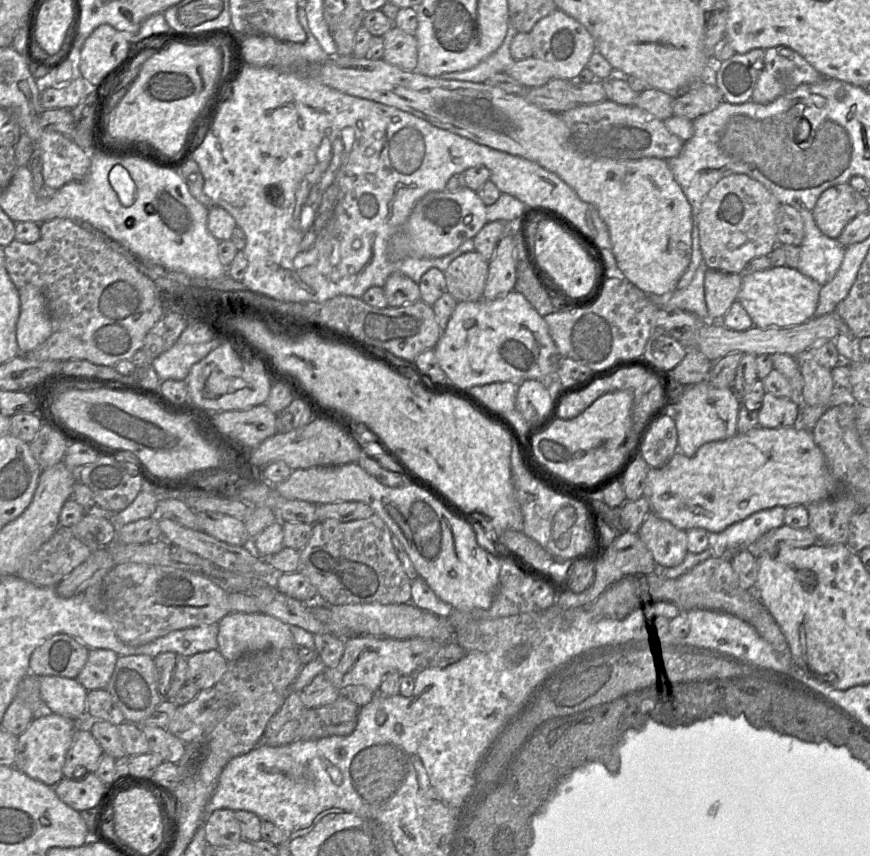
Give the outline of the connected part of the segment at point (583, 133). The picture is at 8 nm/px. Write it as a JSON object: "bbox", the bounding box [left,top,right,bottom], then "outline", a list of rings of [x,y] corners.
{"bbox":[559,99,684,160],"outline":[[[609,99],[582,104],[559,114],[570,129],[571,147],[590,157],[635,160],[645,157],[674,158],[684,141],[671,133],[664,122],[637,106],[621,105]]]}

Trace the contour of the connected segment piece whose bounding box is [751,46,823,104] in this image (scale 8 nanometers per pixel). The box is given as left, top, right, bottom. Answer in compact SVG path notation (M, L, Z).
M777 46L765 50L765 65L751 100L768 104L802 84L819 82L823 77L797 52Z

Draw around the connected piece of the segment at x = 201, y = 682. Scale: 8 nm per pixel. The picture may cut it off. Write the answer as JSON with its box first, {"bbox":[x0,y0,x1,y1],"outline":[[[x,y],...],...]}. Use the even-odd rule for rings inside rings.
{"bbox":[186,650,228,691],"outline":[[[219,650],[194,654],[187,659],[186,683],[200,691],[215,686],[227,671],[228,662]]]}

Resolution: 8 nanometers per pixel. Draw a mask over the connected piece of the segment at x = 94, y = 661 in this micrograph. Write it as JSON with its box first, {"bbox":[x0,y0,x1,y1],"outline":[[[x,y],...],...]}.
{"bbox":[76,649,118,690],"outline":[[[108,649],[89,650],[88,659],[76,678],[87,690],[105,689],[113,674],[118,655]]]}

